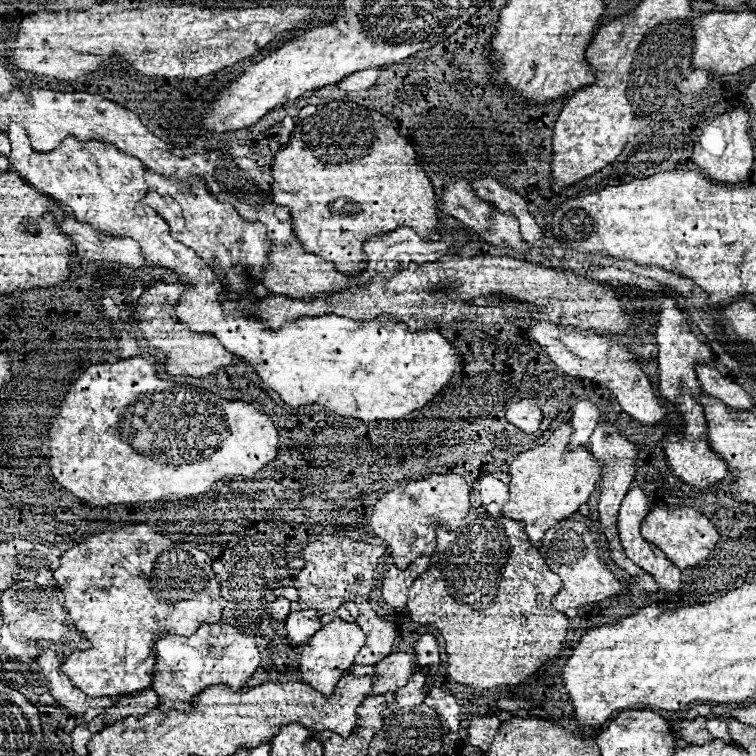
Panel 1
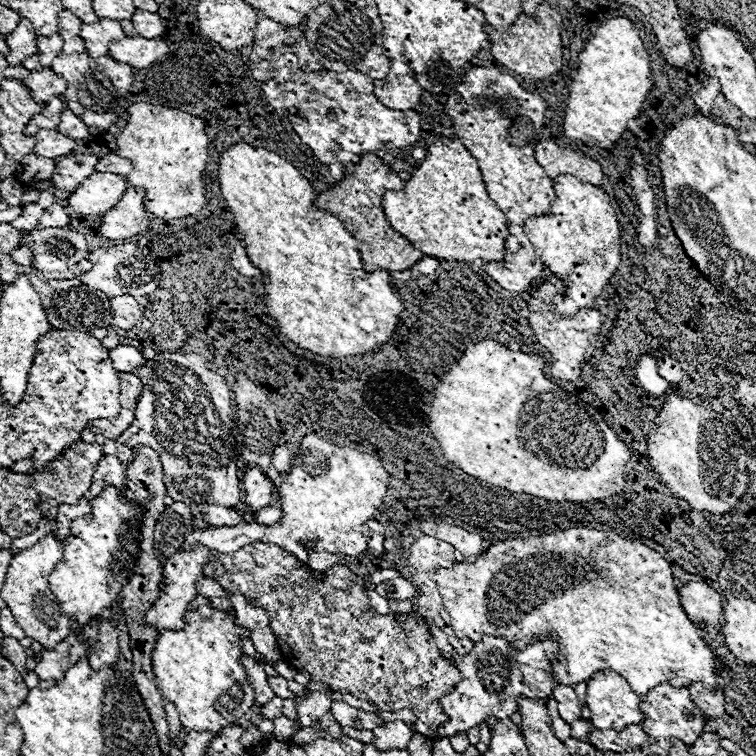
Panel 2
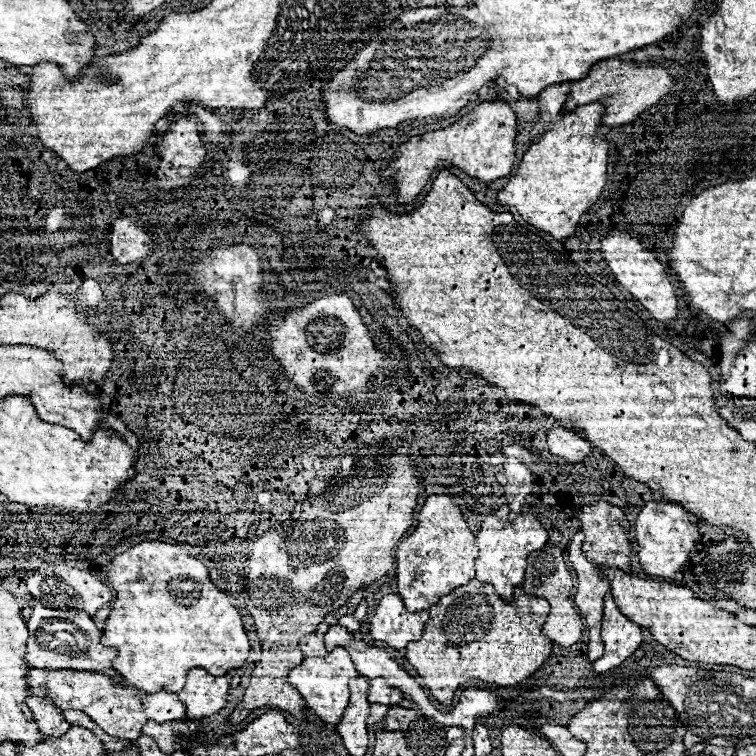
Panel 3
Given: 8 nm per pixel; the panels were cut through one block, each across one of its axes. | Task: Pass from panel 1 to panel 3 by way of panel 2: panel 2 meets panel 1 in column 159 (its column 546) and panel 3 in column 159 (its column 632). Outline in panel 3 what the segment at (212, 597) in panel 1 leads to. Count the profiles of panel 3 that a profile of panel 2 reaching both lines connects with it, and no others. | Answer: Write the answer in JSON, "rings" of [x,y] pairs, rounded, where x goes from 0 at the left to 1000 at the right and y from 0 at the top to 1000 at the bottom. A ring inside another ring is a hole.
{"rings":[[[212,714],[180,720],[153,735],[146,749],[138,751],[138,759],[153,778],[153,796],[143,815],[135,852],[156,857],[151,881],[169,907],[198,918],[209,913],[238,915],[243,910],[243,892],[251,884],[270,884],[280,894],[296,894],[307,884],[320,884],[325,878],[331,852],[320,831],[320,815],[302,788],[278,770],[275,751],[265,741],[249,735],[238,722]]]}

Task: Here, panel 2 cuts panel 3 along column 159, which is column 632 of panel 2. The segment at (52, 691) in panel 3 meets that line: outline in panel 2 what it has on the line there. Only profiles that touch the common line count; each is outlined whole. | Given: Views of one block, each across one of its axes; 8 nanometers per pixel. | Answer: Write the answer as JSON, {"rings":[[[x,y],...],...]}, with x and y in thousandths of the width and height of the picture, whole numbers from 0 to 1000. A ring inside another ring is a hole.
{"rings":[[[794,886],[775,902],[775,934],[780,937],[783,958],[794,966],[823,966],[831,958],[847,958],[847,923],[833,913],[831,902],[810,886]]]}

